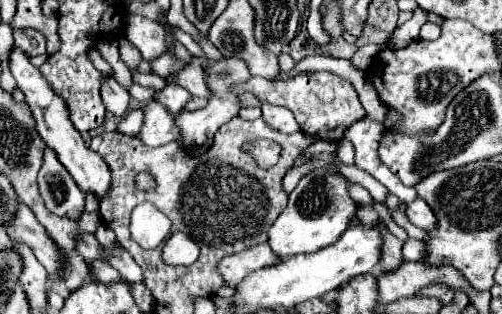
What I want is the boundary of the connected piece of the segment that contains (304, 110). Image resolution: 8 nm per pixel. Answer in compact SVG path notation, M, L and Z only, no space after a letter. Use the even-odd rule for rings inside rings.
M307 71L291 79L279 79L279 81L253 77L239 87L239 93L245 91L251 91L261 103L271 103L289 109L295 115L295 121L301 127L301 131L331 143L339 143L343 139L343 131L349 129L349 125L353 125L355 121L365 117L365 109L361 107L361 101L353 85L337 77L335 73L327 73L327 71L311 71L311 73Z

